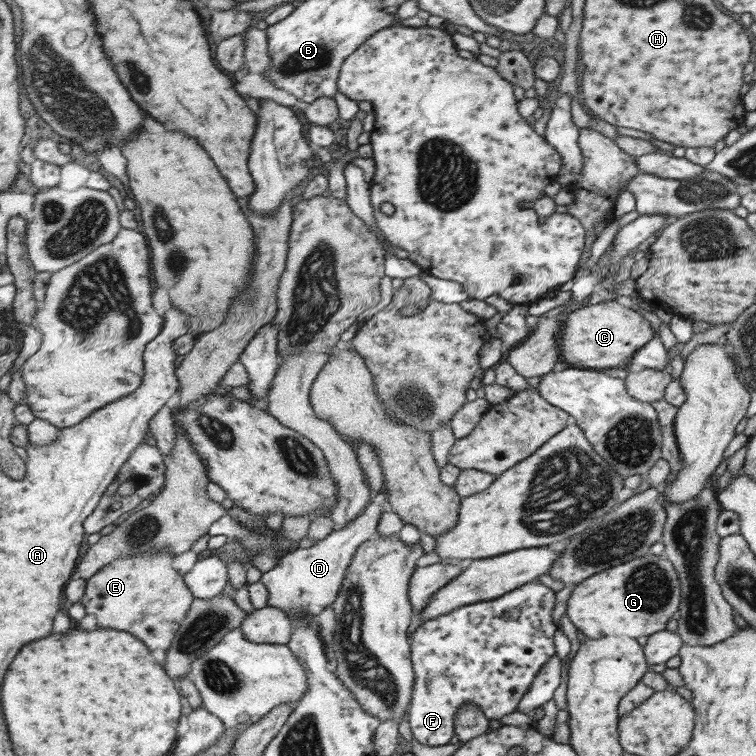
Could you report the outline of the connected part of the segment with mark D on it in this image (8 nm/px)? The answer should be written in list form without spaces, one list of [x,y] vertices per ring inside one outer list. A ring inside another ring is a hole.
[[[387,484],[380,493],[375,494],[364,511],[340,531],[332,530],[312,547],[287,552],[276,559],[276,565],[261,574],[258,581],[267,585],[270,592],[269,606],[282,608],[293,622],[305,619],[312,622],[313,616],[323,612],[338,599],[346,573],[359,547],[377,534],[377,524],[385,514],[383,502],[389,500]]]

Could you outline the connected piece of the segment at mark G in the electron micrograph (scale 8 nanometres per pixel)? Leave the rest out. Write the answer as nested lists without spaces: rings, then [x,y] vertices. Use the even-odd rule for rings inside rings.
[[[649,553],[581,581],[567,601],[566,613],[584,639],[650,637],[660,633],[665,622],[677,612],[679,583],[679,575],[672,563],[662,555]]]

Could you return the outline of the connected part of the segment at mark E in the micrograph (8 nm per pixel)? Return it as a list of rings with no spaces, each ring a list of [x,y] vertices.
[[[163,549],[111,561],[94,577],[86,579],[86,593],[80,600],[86,614],[96,616],[99,628],[124,630],[136,635],[151,650],[163,650],[167,654],[195,597],[184,575],[170,567],[175,555],[169,549]]]

